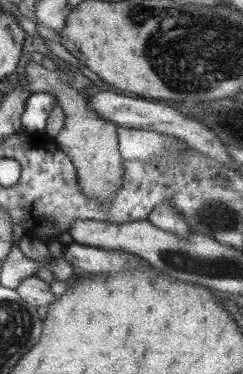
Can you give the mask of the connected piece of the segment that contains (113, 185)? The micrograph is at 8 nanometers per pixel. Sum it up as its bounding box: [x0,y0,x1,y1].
[23,59,121,204]

